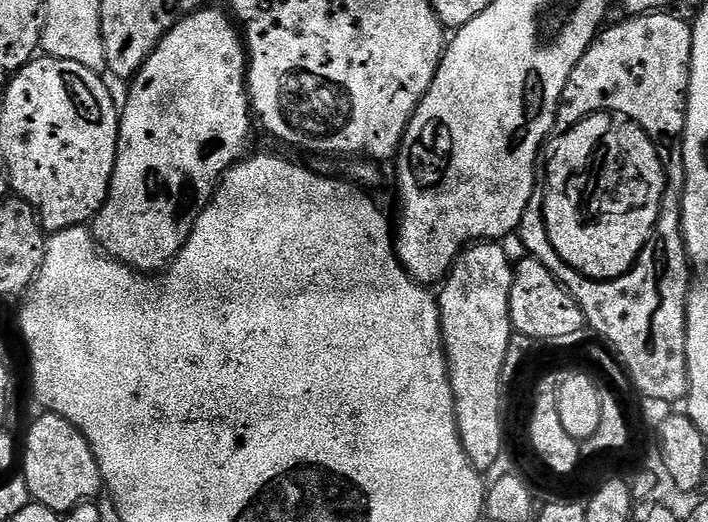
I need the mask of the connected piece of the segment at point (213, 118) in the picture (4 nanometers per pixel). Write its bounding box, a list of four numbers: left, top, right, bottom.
[90,6,254,274]

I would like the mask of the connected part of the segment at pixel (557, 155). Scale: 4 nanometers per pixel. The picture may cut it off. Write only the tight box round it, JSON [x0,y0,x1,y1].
[544,112,667,280]

